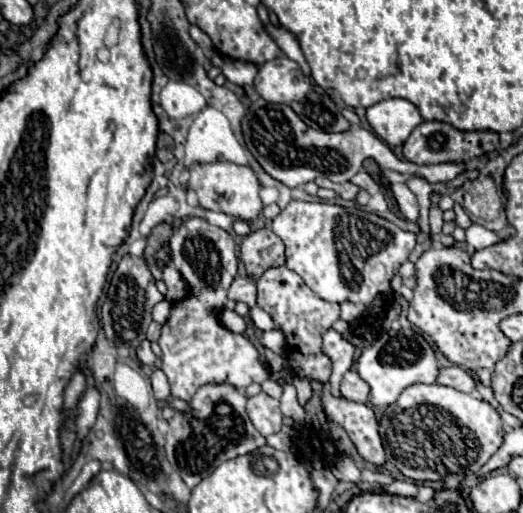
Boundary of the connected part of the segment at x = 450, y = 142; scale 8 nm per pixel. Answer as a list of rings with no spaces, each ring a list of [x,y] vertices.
[[[422,121],[404,143],[404,157],[418,165],[444,163],[444,161],[468,161],[482,155],[488,155],[500,147],[498,133],[494,131],[460,131],[448,123],[440,121]]]

